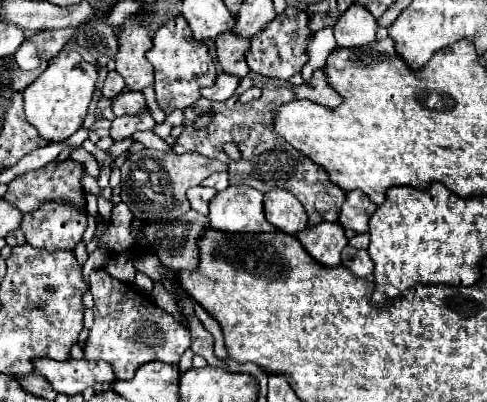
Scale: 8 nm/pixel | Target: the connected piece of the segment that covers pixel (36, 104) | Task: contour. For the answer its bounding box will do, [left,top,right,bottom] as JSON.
[25,52,97,142]

